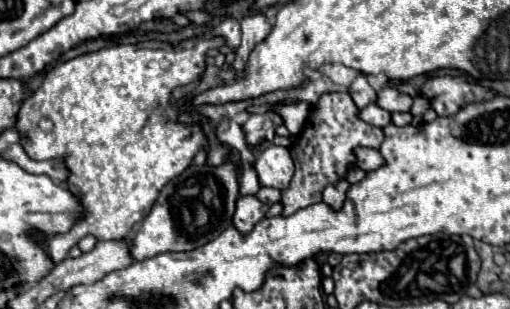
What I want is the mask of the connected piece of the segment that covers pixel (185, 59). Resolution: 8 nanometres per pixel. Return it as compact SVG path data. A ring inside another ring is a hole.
M184 39L180 43L136 43L136 45L114 45L100 49L96 53L80 55L66 63L56 65L46 73L44 83L22 103L18 113L16 129L22 135L22 147L32 159L44 161L64 155L68 169L72 171L68 179L68 189L78 195L86 207L84 219L62 235L42 237L50 257L58 263L68 257L72 245L76 245L84 235L94 235L100 241L124 239L130 235L148 213L148 209L158 199L160 189L174 177L178 177L194 159L194 155L206 145L206 135L198 123L184 125L174 123L164 117L170 103L172 91L180 85L198 81L206 69L206 51L222 47L224 39Z

